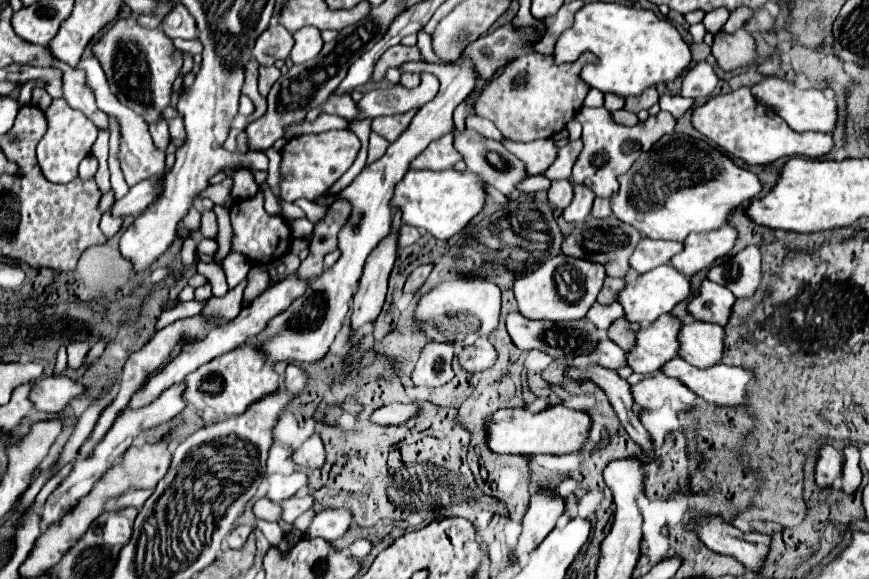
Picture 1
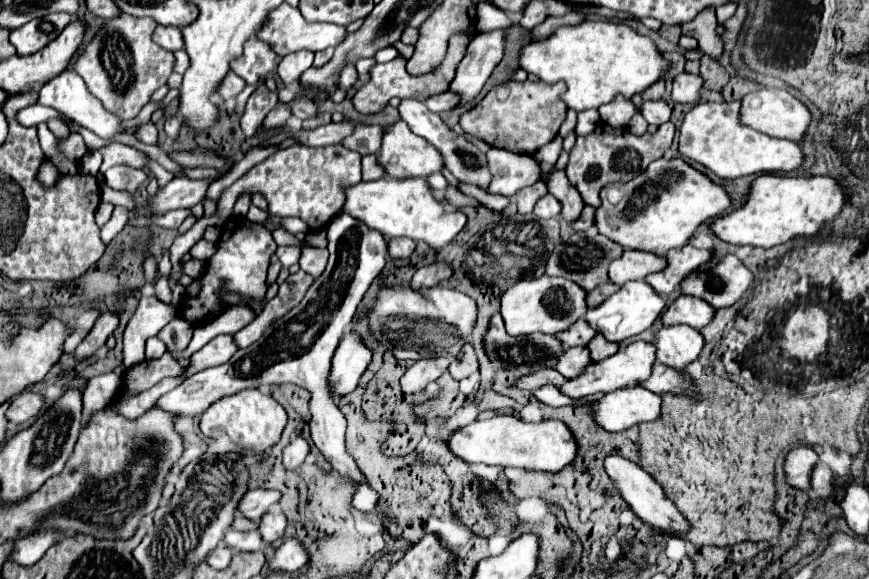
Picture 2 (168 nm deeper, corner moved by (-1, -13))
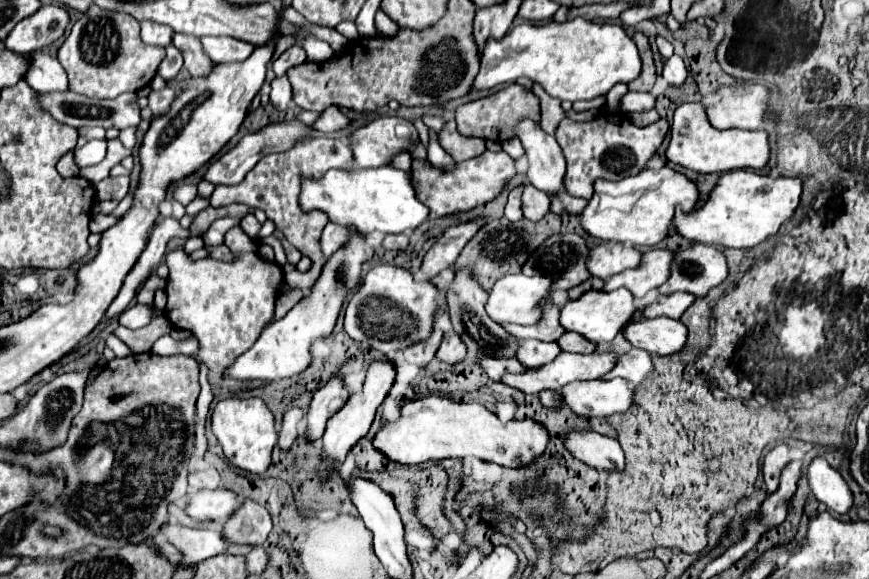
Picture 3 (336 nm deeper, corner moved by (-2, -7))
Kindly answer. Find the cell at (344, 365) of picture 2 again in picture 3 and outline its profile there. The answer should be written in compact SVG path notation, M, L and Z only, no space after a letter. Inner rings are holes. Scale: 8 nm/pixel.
M333 377L331 381L327 381L325 387L321 387L313 395L305 415L305 439L309 443L315 443L317 439L321 439L325 431L325 423L343 407L347 397L349 393L343 389L341 377Z

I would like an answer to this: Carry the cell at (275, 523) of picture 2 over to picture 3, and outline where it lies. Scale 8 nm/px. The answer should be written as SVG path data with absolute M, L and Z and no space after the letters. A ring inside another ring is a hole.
M243 499L241 507L223 523L223 537L227 543L259 547L271 533L271 515L265 507L251 499Z

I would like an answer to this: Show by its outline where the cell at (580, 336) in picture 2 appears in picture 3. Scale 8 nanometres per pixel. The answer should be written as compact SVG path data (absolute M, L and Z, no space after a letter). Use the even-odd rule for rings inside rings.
M545 305L545 315L535 325L501 325L515 339L541 339L541 341L557 341L563 335L559 325L559 309Z

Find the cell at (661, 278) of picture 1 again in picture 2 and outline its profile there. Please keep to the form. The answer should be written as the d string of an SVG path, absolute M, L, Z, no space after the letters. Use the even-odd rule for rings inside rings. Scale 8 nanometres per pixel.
M628 281L626 285L620 287L618 293L610 295L602 305L598 305L596 309L588 309L586 321L598 333L602 333L608 341L624 341L628 337L634 337L634 335L650 329L654 325L654 321L662 317L666 307L668 307L666 297L656 293L652 289L652 285L648 285L646 281Z

